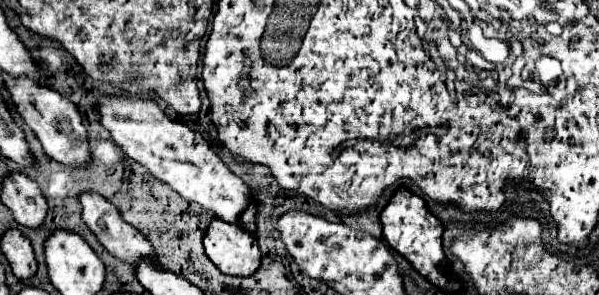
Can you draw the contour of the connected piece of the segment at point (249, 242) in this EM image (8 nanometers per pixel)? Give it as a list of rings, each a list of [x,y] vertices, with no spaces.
[[[250,205],[250,209],[246,209],[246,213],[242,215],[242,225],[244,227],[236,227],[236,225],[224,225],[224,221],[218,221],[214,219],[210,223],[210,229],[204,237],[204,249],[206,249],[206,255],[208,259],[226,275],[236,275],[236,277],[250,277],[258,271],[260,267],[260,249],[256,245],[256,239],[254,239],[254,229],[256,229],[256,209],[258,205]]]

